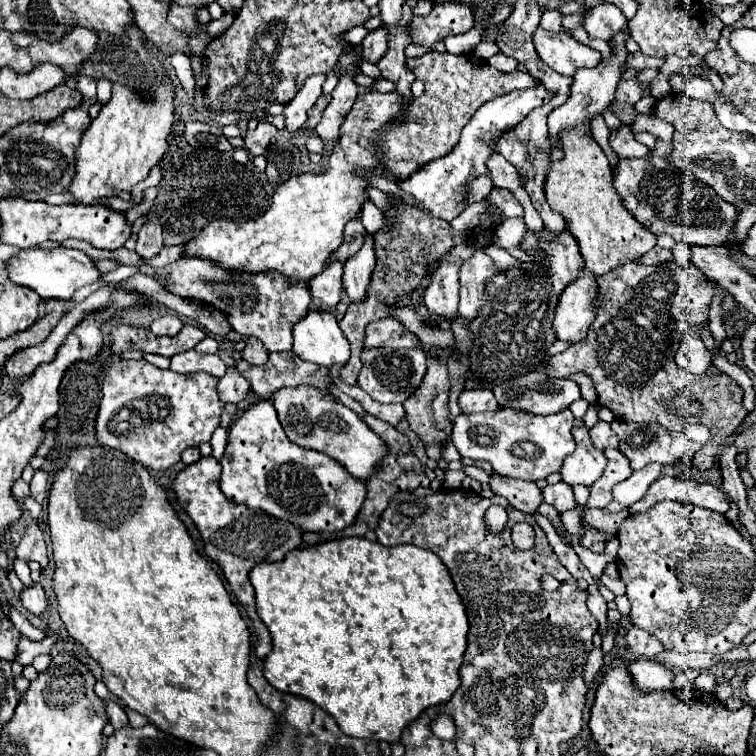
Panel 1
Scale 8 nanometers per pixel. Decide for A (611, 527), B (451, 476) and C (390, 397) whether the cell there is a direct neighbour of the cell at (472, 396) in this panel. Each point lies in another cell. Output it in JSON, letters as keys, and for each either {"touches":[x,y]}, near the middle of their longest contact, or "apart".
{"A":"apart","B":"apart","C":"apart"}

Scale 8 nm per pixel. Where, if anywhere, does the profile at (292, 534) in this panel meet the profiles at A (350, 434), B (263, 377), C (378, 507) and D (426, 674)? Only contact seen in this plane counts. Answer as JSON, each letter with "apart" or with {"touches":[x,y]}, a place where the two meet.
{"A":"apart","B":"apart","C":"apart","D":{"touches":[255,597]}}

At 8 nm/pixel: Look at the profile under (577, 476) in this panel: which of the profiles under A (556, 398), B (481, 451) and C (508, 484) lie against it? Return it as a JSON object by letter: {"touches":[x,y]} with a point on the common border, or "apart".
{"A":"apart","B":{"touches":[572,451]},"C":"apart"}

